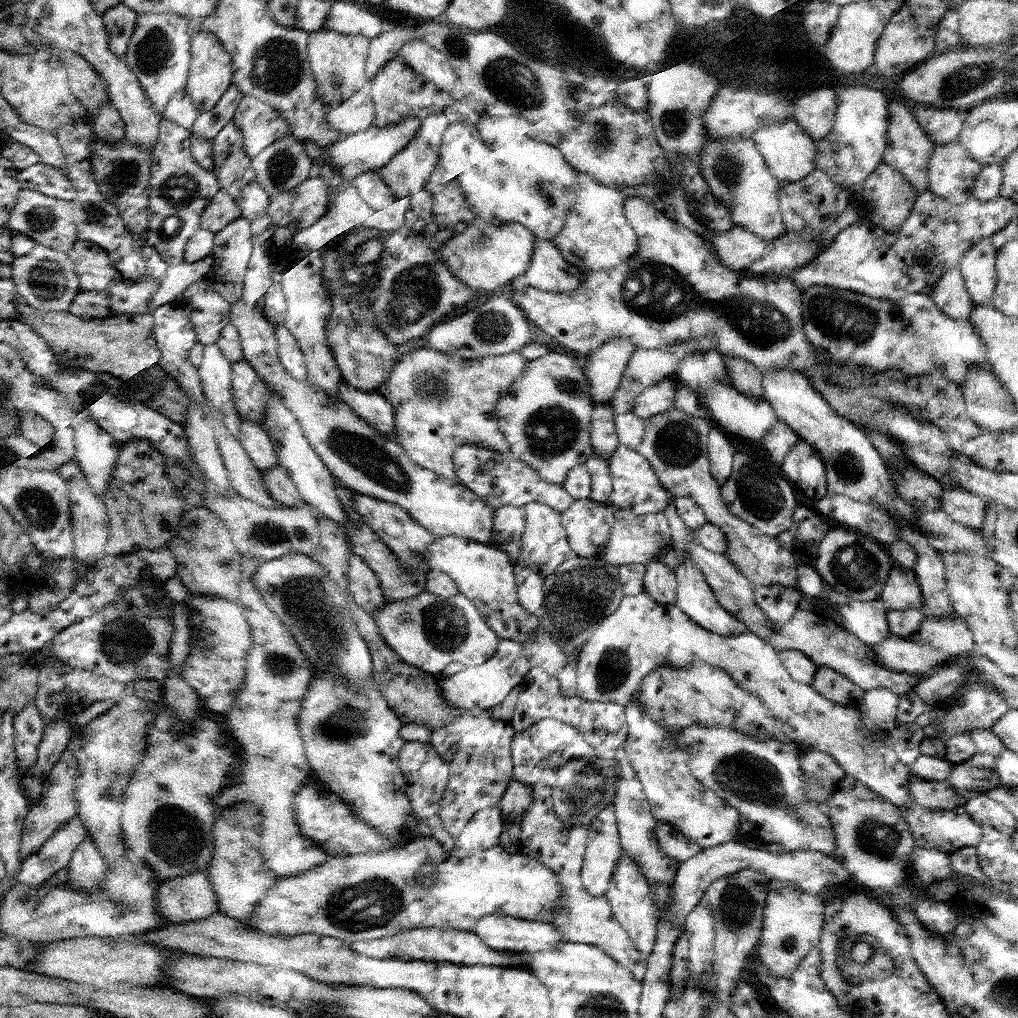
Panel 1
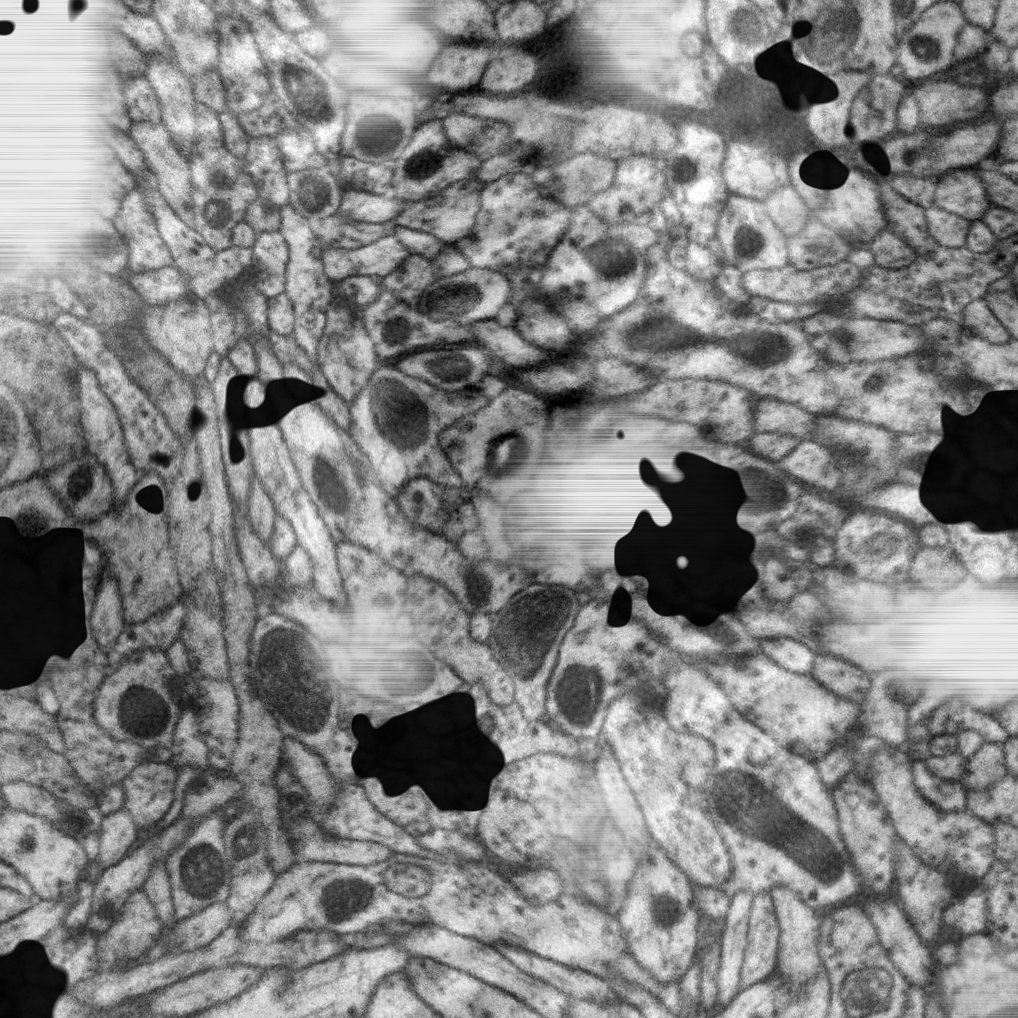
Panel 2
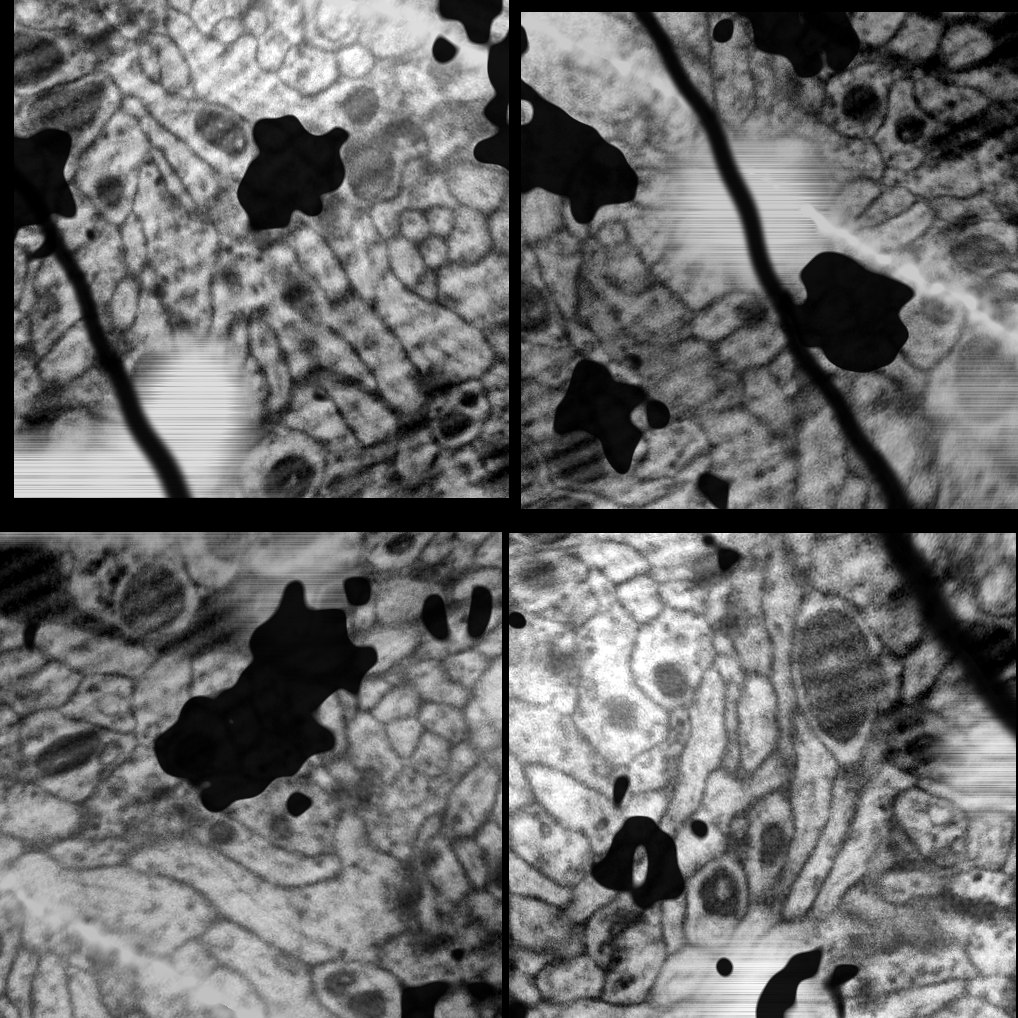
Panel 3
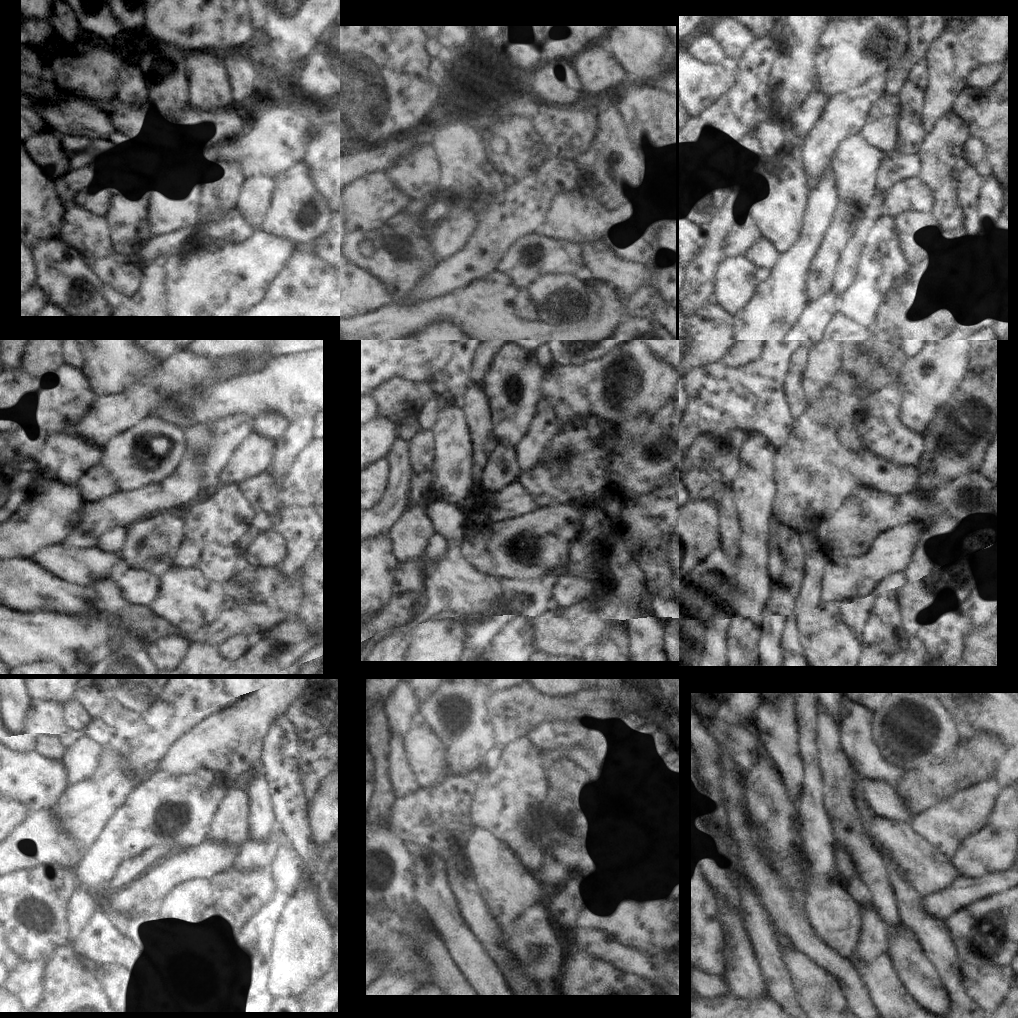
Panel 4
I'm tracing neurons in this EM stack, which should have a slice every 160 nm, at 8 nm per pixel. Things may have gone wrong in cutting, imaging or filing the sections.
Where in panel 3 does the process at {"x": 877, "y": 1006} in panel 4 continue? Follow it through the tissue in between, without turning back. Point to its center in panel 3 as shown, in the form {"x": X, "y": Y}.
{"x": 684, "y": 973}

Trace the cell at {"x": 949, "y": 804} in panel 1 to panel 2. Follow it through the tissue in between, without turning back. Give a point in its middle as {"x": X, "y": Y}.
{"x": 949, "y": 797}

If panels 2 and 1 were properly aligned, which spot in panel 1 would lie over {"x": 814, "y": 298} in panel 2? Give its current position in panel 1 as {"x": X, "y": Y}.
{"x": 809, "y": 266}

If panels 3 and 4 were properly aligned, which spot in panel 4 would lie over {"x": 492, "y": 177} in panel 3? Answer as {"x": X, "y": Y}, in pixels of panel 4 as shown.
{"x": 32, "y": 685}

